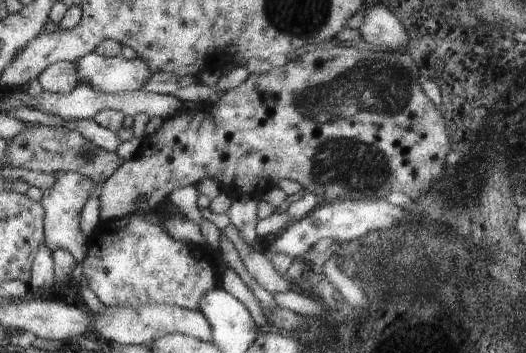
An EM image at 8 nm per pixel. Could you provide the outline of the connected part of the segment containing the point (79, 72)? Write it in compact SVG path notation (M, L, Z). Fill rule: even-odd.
M90 51L78 57L73 65L77 81L100 93L141 90L146 79L153 75L137 56L134 59L124 59L121 55L104 58L104 55Z

